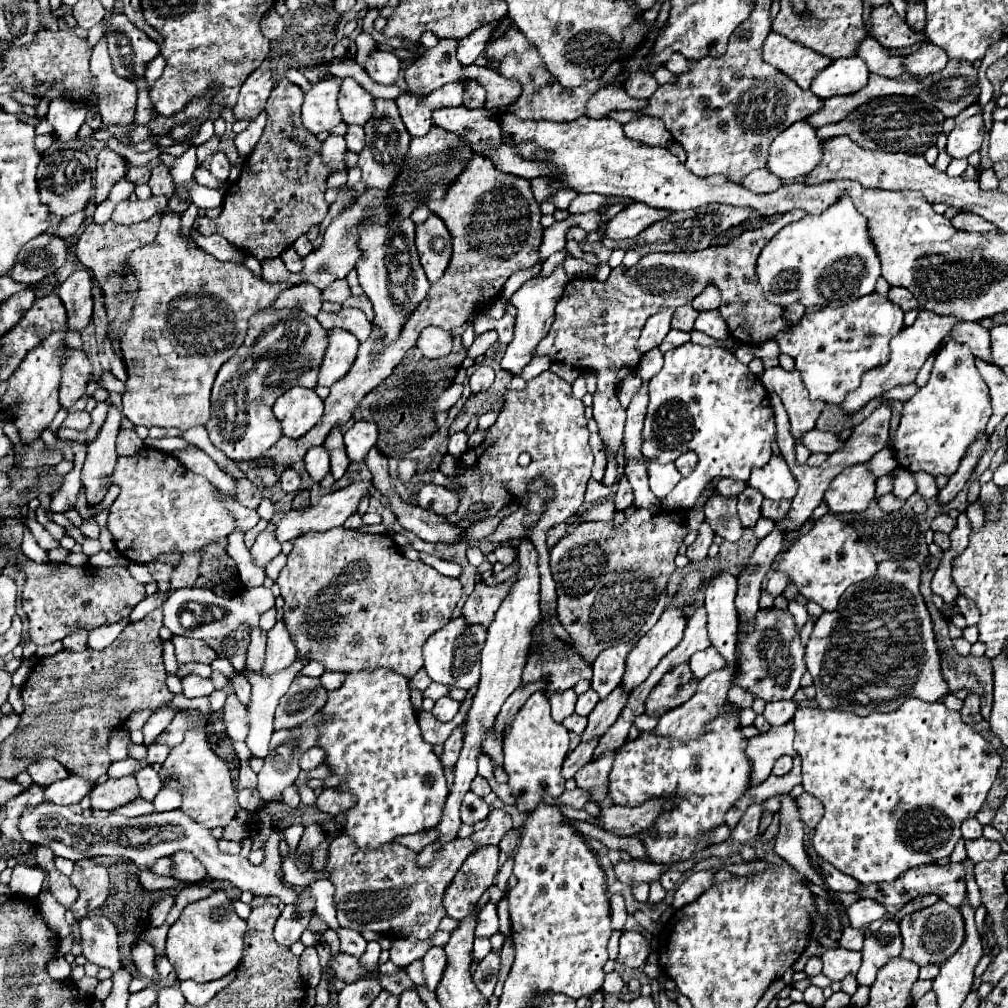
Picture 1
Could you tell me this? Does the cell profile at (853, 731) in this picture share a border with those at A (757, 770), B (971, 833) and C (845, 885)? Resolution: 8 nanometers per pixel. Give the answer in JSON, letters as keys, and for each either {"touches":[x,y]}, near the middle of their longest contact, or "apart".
{"A":{"touches":[793,737]},"B":{"touches":[961,823]},"C":{"touches":[840,869]}}

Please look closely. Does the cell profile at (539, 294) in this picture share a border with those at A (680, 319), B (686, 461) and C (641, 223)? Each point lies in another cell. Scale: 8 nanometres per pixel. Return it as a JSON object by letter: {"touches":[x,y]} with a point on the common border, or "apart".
{"A":"apart","B":"apart","C":"apart"}

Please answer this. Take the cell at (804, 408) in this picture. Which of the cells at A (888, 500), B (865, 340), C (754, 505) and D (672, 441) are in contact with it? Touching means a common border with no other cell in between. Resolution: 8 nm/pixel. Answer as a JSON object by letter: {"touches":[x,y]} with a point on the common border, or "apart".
{"A":"apart","B":{"touches":[807,389]},"C":"apart","D":{"touches":[763,385]}}

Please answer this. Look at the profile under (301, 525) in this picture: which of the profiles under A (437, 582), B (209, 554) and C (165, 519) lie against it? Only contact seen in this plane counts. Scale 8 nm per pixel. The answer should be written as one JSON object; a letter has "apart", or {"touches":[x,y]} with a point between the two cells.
{"A":{"touches":[318,531]},"B":"apart","C":"apart"}

